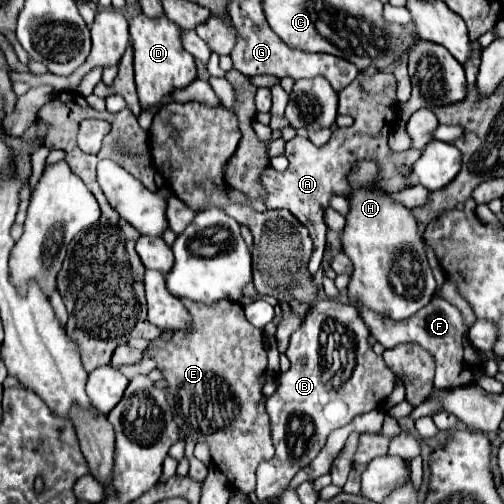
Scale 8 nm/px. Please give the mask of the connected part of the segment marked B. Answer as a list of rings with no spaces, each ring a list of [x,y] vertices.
[[[326,298],[316,300],[304,324],[292,334],[286,350],[290,370],[280,374],[276,394],[266,398],[276,454],[256,470],[258,500],[278,496],[296,472],[320,454],[332,430],[348,424],[358,414],[380,408],[392,394],[396,376],[384,366],[382,356],[372,352],[368,336],[370,332],[352,304]]]

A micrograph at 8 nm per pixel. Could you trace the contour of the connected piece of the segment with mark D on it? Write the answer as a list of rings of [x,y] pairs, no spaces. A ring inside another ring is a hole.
[[[136,14],[130,20],[130,42],[134,48],[134,72],[136,72],[136,92],[142,110],[158,108],[174,92],[186,88],[196,78],[194,58],[182,48],[182,30],[172,24],[166,16],[152,20],[144,14]]]

